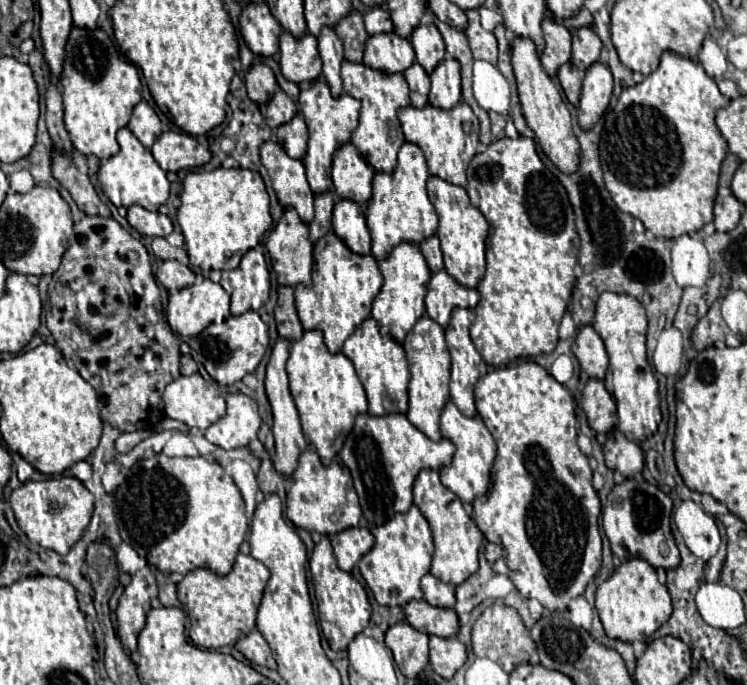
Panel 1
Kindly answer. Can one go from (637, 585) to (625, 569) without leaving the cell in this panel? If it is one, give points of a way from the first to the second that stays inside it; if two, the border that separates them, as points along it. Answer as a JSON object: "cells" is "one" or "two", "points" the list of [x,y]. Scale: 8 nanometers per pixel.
{"cells":"one","points":[[632,583]]}

